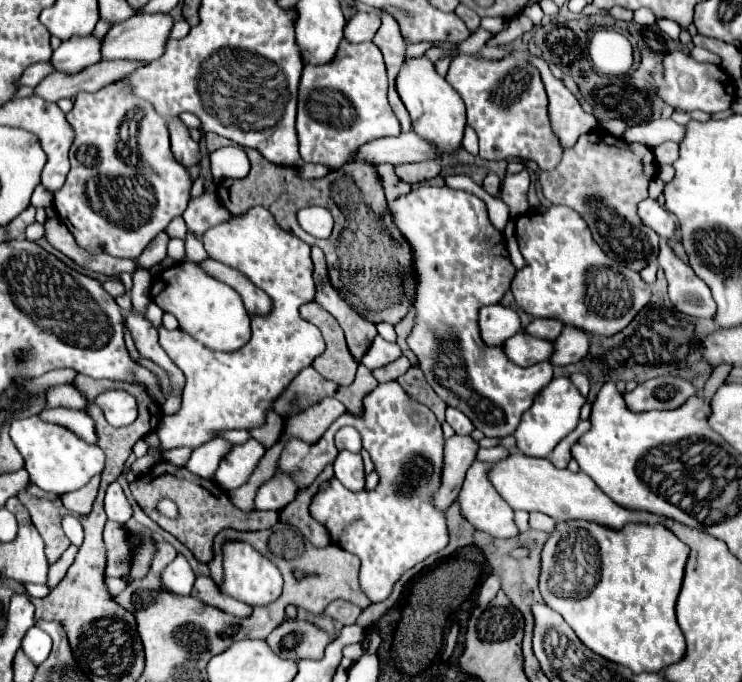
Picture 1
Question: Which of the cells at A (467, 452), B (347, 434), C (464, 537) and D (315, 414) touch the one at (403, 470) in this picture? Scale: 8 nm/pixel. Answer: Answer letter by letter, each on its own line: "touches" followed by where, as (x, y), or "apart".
A: touches (440, 479)
B: touches (354, 429)
C: touches (447, 533)
D: touches (322, 434)

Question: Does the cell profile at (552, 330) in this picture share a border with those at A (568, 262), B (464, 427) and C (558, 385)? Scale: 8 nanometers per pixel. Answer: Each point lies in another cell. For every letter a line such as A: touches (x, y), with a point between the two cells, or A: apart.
A: touches (551, 318)
B: apart
C: apart

